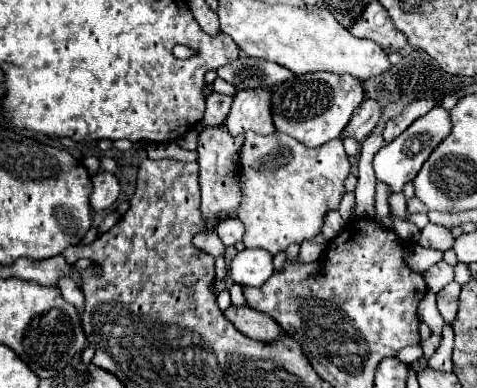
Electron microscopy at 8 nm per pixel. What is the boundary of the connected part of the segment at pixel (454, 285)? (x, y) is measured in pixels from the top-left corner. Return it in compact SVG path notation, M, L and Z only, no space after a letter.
M451 281L449 285L445 285L439 293L437 293L437 307L443 315L445 321L453 321L455 313L457 313L457 301L459 301L459 289L461 285L457 281Z

